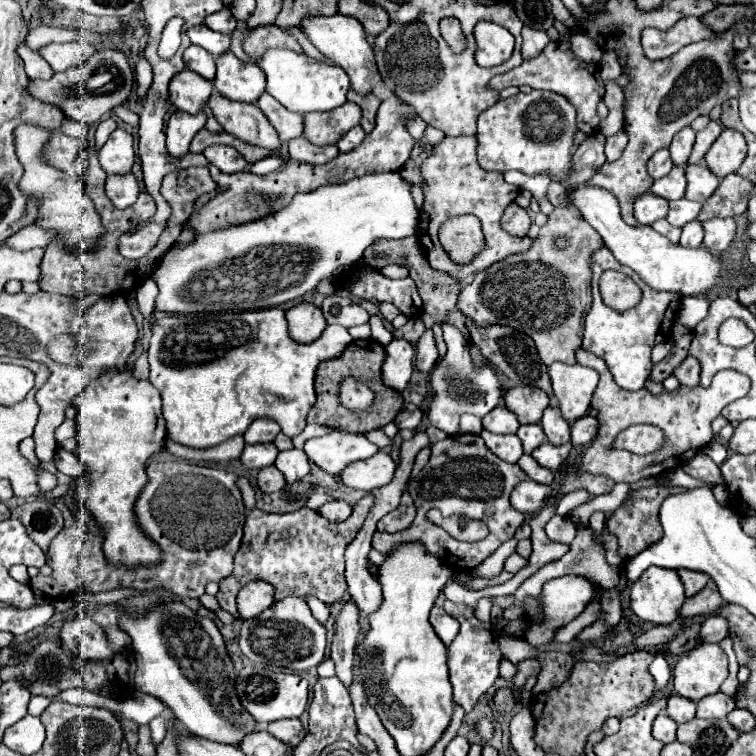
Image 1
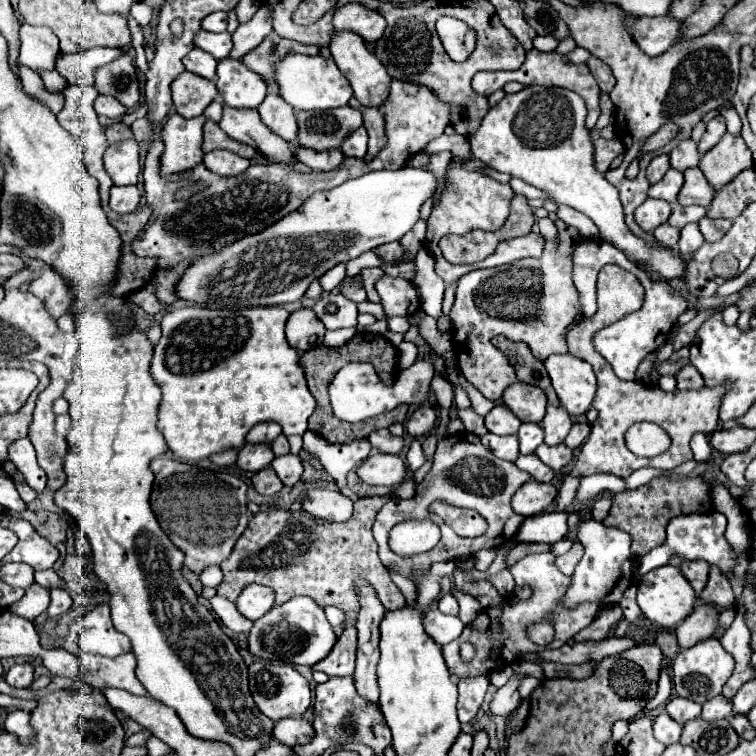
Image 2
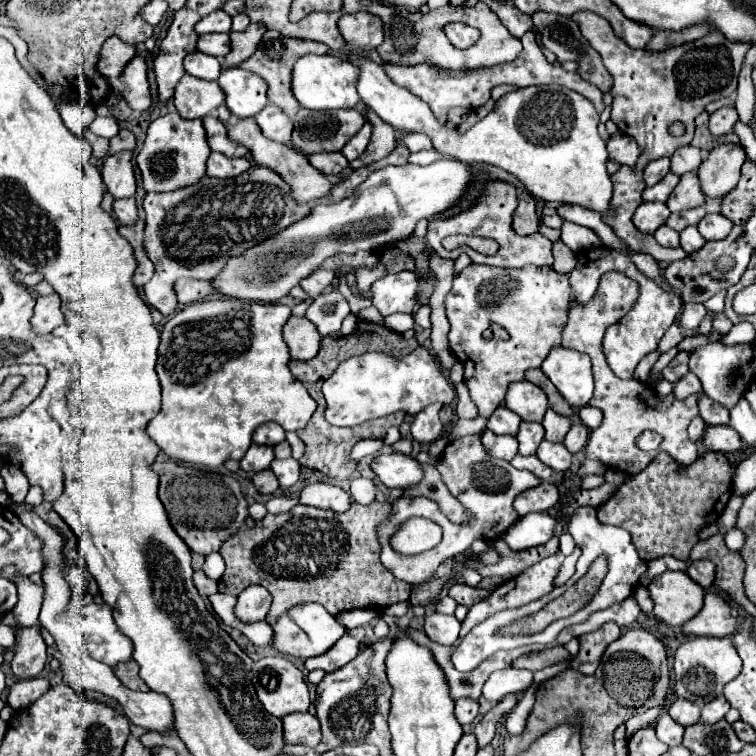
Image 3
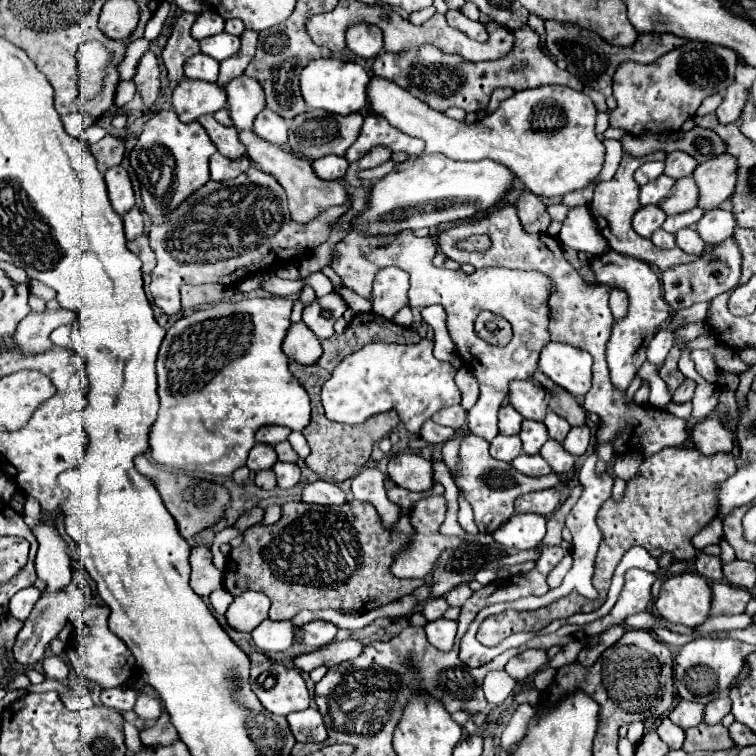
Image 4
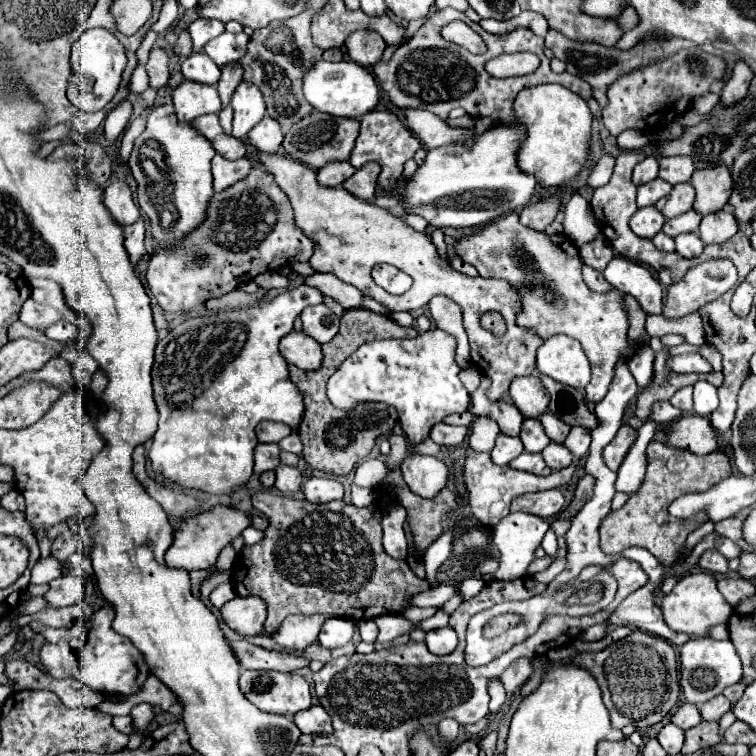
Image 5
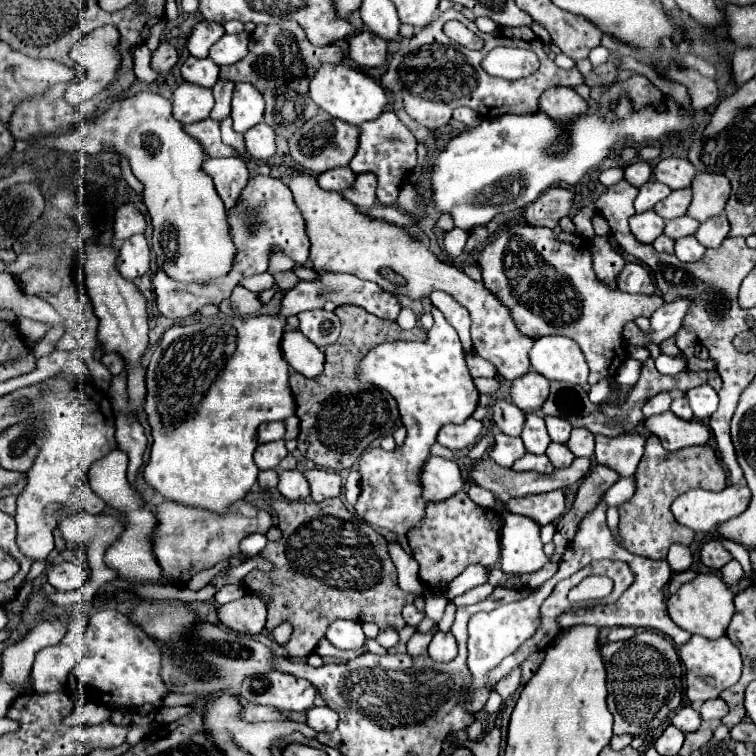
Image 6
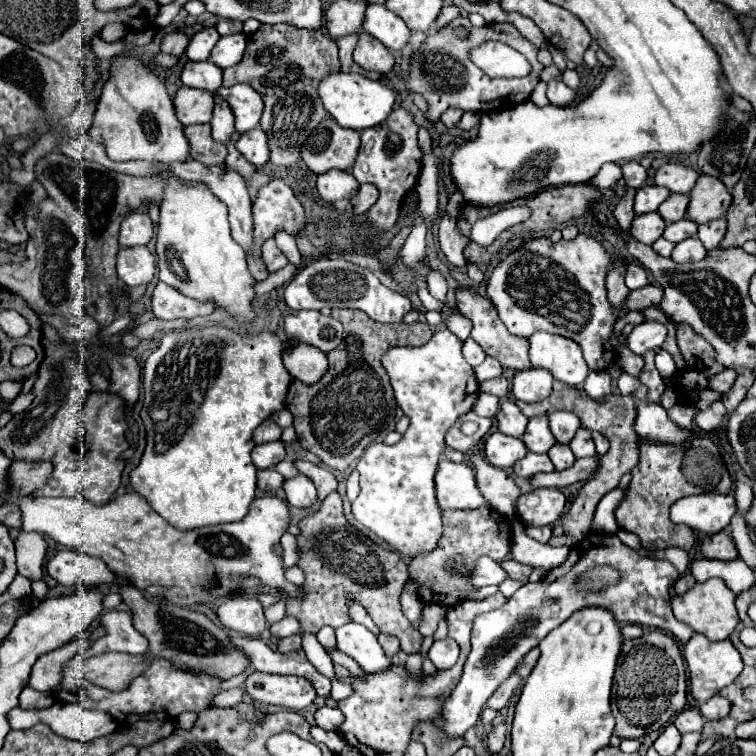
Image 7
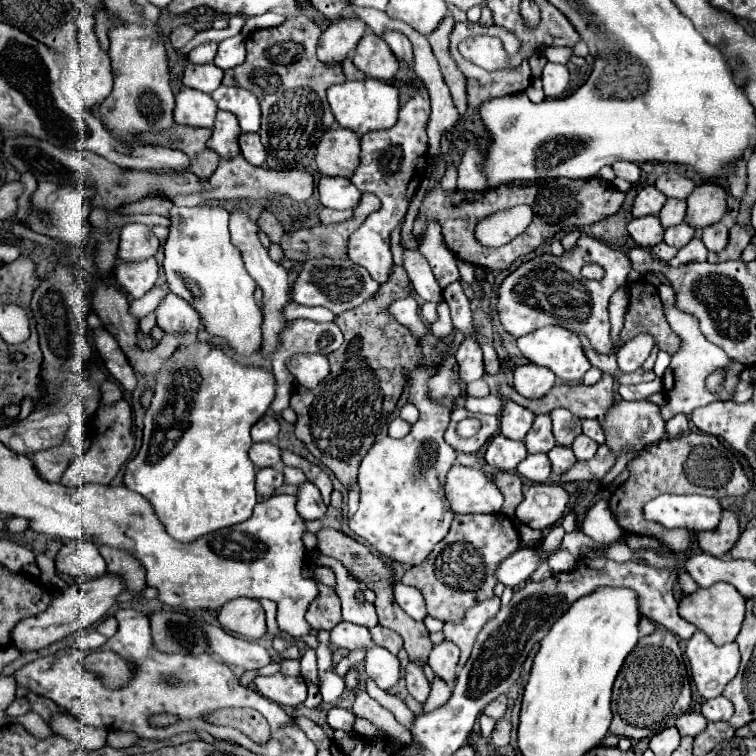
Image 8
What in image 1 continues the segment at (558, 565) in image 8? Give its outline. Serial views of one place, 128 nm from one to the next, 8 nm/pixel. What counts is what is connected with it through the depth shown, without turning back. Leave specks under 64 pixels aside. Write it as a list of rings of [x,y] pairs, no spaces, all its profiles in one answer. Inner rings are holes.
[[[552,516],[546,524],[546,534],[554,542],[566,542],[570,544],[576,536],[576,526],[566,516]]]

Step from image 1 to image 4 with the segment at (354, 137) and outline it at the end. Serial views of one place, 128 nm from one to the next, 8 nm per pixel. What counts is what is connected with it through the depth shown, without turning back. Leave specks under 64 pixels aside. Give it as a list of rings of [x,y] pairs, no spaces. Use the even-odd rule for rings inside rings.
[[[370,114],[364,118],[364,126],[362,132],[358,136],[358,140],[348,148],[346,152],[346,160],[354,162],[360,160],[360,156],[364,156],[372,146],[388,146],[392,148],[392,152],[408,152],[410,156],[418,156],[424,152],[424,142],[418,138],[412,138],[404,132],[400,132],[398,128],[390,126],[382,116]]]

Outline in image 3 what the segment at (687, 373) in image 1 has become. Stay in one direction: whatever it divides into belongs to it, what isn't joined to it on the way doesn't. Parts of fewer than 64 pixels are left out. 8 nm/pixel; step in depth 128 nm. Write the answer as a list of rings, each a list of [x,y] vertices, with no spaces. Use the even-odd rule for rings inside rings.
[[[688,372],[684,378],[680,378],[676,384],[674,384],[674,396],[676,398],[686,398],[686,396],[692,396],[692,394],[698,394],[702,392],[702,384],[698,380],[696,374]]]

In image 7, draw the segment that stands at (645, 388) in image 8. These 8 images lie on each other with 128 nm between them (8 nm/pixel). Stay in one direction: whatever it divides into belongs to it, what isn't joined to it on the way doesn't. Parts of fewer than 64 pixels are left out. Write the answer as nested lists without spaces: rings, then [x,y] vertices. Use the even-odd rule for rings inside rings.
[[[624,370],[620,372],[620,378],[618,378],[618,388],[622,392],[622,396],[628,396],[628,394],[634,394],[638,390],[638,380],[634,380],[630,374],[626,374]]]

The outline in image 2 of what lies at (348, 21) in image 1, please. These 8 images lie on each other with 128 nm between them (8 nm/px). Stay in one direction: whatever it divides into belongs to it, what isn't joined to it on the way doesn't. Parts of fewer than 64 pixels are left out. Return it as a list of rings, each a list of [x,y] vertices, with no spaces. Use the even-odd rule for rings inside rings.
[[[334,30],[332,40],[330,40],[330,54],[332,54],[334,62],[338,64],[340,72],[350,80],[350,84],[354,88],[354,96],[358,98],[358,102],[364,106],[378,106],[380,108],[388,96],[390,76],[386,74],[384,64],[366,48],[364,40],[360,40],[360,36],[356,32]]]

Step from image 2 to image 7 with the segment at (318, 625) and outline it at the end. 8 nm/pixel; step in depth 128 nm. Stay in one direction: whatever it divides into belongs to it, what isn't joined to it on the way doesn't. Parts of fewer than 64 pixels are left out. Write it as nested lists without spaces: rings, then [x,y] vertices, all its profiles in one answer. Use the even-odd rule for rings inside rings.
[[[348,622],[340,626],[336,630],[336,642],[338,642],[338,650],[354,658],[364,672],[378,672],[390,666],[390,660],[388,656],[384,656],[376,636],[362,624]]]

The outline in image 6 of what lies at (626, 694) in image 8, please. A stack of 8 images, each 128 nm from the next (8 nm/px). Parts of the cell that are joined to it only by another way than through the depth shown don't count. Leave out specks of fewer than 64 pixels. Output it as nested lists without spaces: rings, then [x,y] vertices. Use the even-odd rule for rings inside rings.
[[[642,630],[632,640],[626,642],[608,642],[600,648],[604,666],[606,666],[606,686],[608,686],[608,710],[614,716],[614,732],[624,734],[630,732],[638,736],[644,730],[654,730],[672,710],[682,704],[682,666],[672,642],[654,630]]]

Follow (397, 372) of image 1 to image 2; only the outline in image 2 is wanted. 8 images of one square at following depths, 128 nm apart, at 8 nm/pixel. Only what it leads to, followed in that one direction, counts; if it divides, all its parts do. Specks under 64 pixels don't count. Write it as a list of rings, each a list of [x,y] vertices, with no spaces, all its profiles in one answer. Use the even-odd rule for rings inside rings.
[[[402,342],[400,346],[396,346],[398,350],[398,370],[404,370],[404,368],[410,368],[414,362],[416,362],[416,356],[418,356],[418,348],[412,344],[412,342]]]

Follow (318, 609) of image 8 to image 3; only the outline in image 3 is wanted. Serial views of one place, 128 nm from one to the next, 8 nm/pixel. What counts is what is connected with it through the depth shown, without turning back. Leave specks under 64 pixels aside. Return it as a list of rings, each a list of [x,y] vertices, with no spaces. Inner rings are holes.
[[[372,502],[368,506],[352,504],[346,514],[334,514],[320,508],[296,506],[296,512],[286,514],[266,514],[262,520],[256,520],[254,526],[244,526],[230,540],[226,540],[220,548],[220,554],[226,562],[226,572],[220,578],[220,588],[228,594],[238,596],[246,586],[260,584],[272,594],[272,610],[270,622],[274,622],[280,614],[292,608],[298,602],[318,602],[332,616],[342,610],[384,610],[396,602],[406,602],[410,598],[410,584],[396,580],[380,562],[380,544],[376,540],[376,524],[390,514],[390,504]]]

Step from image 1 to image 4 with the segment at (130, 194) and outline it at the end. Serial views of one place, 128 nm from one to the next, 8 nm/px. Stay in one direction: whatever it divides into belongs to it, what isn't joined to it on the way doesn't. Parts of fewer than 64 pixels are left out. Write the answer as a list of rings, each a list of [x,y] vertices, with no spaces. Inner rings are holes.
[[[136,206],[130,208],[130,210],[122,216],[122,220],[124,220],[124,230],[126,230],[126,238],[128,238],[128,240],[136,238],[136,236],[144,230],[144,220],[142,220],[142,214],[140,214],[140,210],[138,210]]]

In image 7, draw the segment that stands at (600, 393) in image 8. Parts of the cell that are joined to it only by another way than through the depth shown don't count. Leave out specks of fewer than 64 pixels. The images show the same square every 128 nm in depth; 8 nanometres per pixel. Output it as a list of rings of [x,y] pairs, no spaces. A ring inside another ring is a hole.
[[[554,382],[554,390],[552,390],[552,394],[546,400],[536,402],[536,404],[528,404],[528,406],[522,404],[522,402],[516,402],[516,404],[522,410],[522,414],[526,414],[528,418],[532,418],[536,414],[552,414],[556,410],[574,412],[580,418],[582,428],[592,430],[592,432],[600,432],[602,436],[606,436],[610,440],[610,452],[600,458],[600,466],[598,466],[596,474],[580,488],[576,500],[572,502],[570,510],[568,510],[568,514],[564,514],[564,518],[562,518],[562,528],[564,528],[566,544],[568,546],[576,546],[576,544],[580,544],[580,540],[584,540],[584,536],[588,536],[588,532],[592,528],[596,506],[602,500],[602,496],[606,492],[610,492],[612,488],[616,488],[620,478],[626,472],[632,472],[632,468],[638,464],[640,452],[638,452],[638,436],[636,436],[636,430],[634,430],[636,400],[632,396],[610,394],[610,396],[598,402],[598,400],[592,400],[590,396],[586,396],[582,388],[572,388],[568,384]]]

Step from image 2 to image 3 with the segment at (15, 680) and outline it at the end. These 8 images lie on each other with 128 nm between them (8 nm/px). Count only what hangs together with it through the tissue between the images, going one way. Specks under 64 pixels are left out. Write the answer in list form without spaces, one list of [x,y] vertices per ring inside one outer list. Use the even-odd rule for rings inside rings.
[[[38,626],[24,628],[16,638],[16,652],[12,660],[12,672],[16,678],[36,678],[46,666],[46,644]]]

